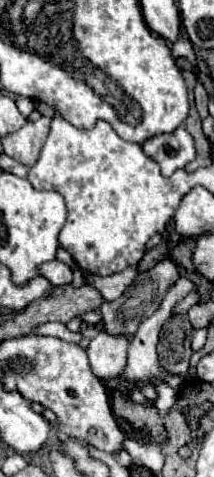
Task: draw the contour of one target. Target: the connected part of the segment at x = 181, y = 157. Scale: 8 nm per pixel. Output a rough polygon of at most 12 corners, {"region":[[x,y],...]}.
{"region":[[181,125],[141,143],[161,175],[195,159],[195,145]]}

